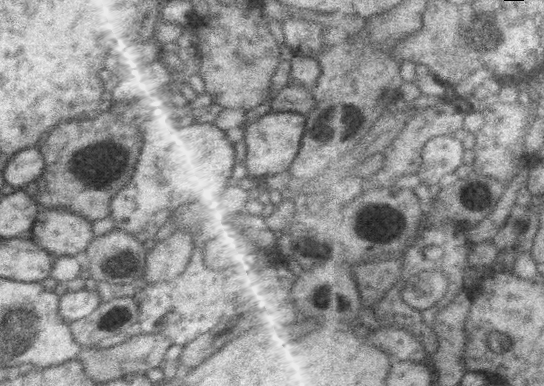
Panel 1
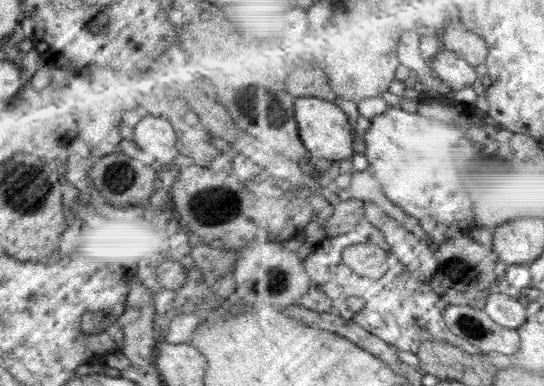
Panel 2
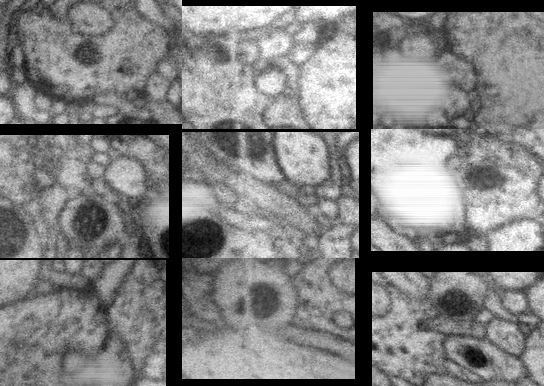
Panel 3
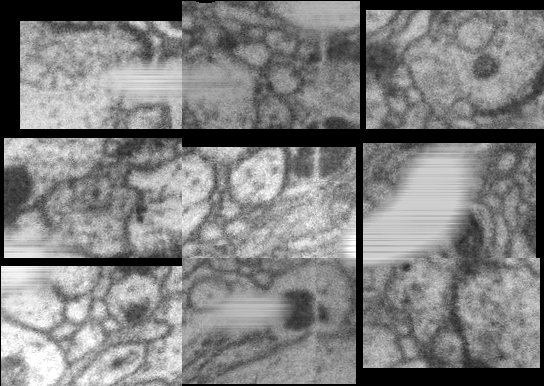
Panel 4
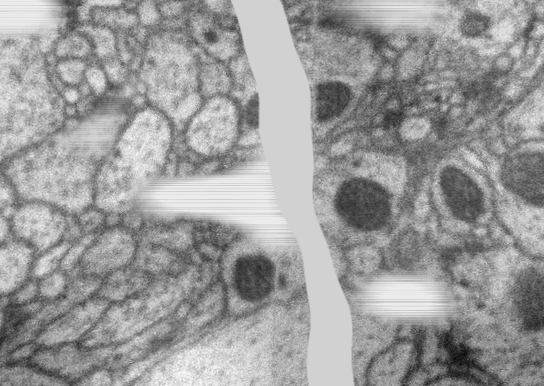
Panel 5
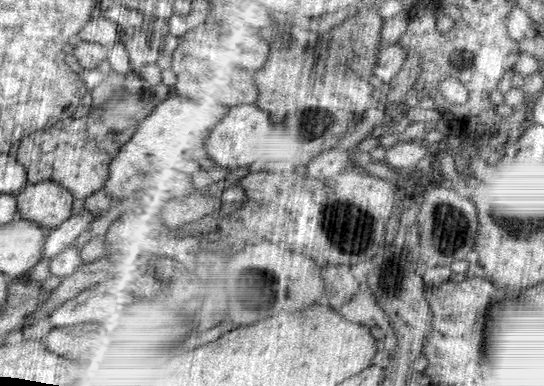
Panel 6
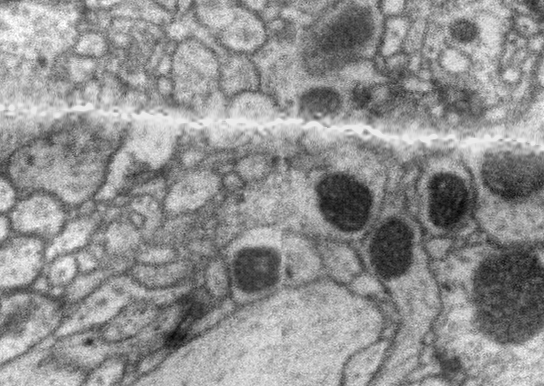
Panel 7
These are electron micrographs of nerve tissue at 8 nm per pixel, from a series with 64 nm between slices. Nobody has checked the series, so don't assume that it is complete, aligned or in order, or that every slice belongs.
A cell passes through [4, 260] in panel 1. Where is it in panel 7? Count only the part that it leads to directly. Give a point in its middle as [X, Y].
[10, 267]

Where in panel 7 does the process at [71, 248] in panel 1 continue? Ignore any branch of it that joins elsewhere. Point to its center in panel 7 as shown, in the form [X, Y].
[39, 215]

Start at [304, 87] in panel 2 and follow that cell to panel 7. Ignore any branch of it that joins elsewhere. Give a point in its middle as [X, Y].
[237, 74]

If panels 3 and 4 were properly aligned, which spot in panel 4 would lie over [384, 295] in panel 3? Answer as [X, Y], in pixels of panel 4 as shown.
[194, 289]

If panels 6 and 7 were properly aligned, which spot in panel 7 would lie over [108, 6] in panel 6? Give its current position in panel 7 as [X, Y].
[100, 19]

